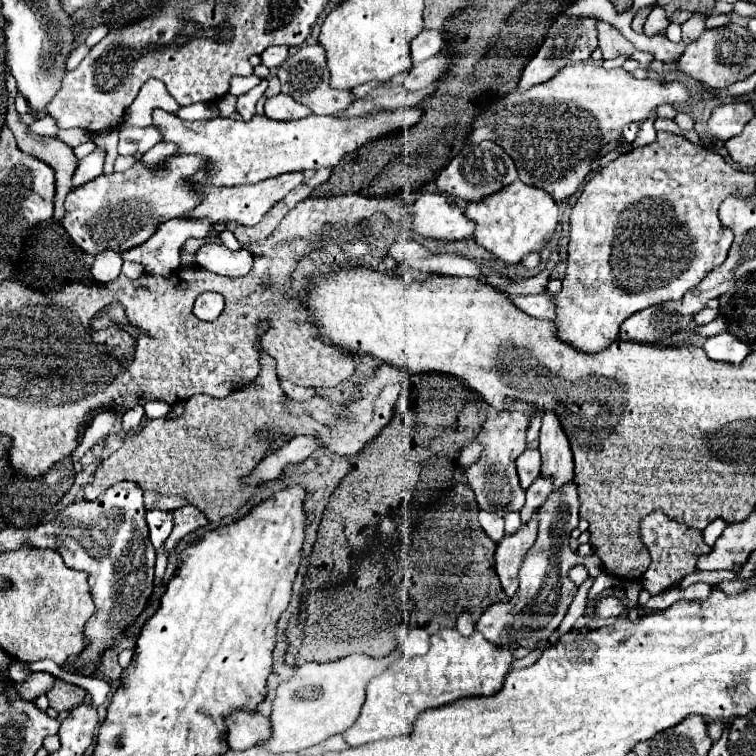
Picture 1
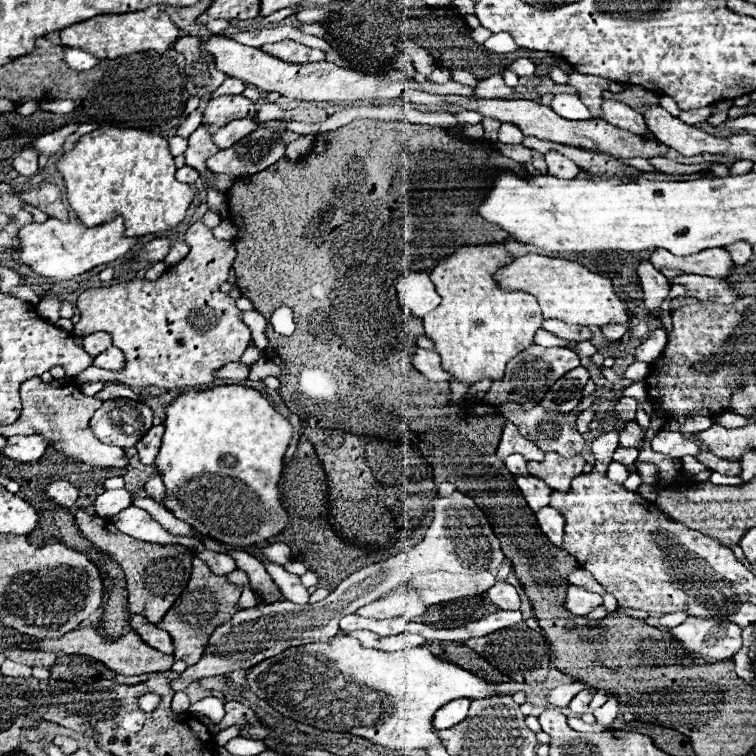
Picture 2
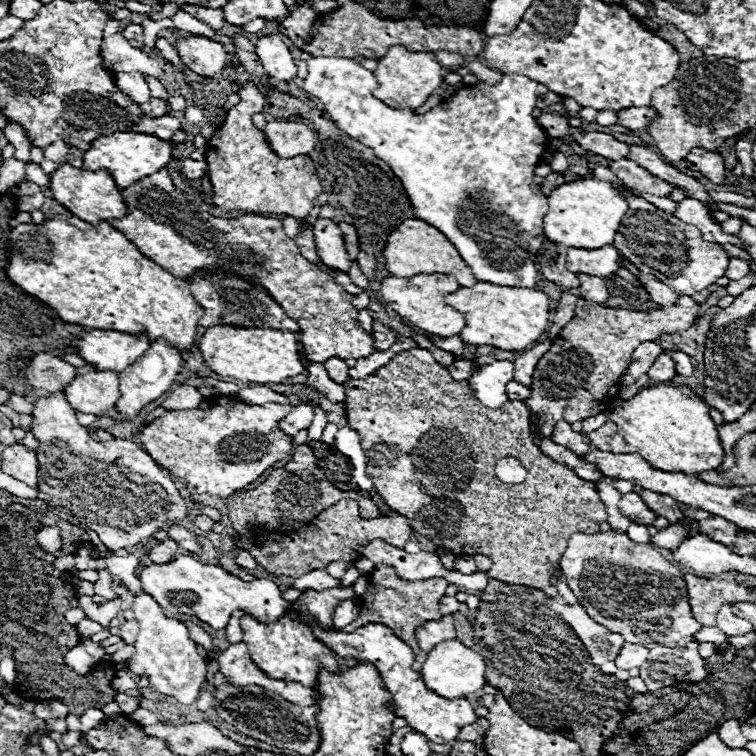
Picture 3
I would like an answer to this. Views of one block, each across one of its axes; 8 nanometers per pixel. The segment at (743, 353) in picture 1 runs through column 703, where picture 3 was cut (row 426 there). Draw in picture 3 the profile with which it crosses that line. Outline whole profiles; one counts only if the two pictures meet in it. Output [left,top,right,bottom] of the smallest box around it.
[336,426,376,496]

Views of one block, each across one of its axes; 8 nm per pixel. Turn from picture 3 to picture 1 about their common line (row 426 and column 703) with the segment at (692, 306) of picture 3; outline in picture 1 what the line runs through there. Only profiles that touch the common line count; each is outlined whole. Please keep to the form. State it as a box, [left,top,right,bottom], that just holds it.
[640,510,710,596]

